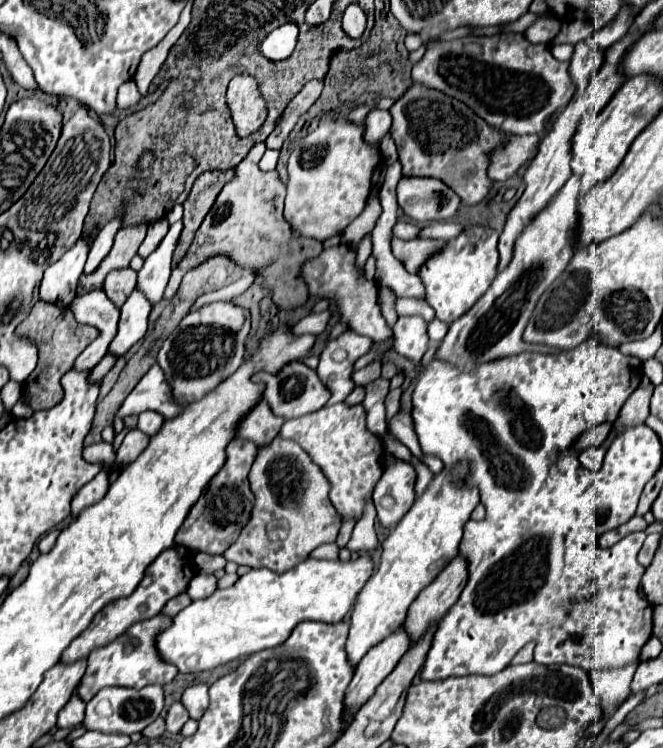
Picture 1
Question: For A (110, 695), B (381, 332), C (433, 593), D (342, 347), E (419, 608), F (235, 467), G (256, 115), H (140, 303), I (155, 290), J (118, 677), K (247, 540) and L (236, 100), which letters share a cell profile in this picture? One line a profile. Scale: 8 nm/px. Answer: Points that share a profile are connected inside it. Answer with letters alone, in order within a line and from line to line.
A
B
C E
D
F
G L
H
I
J
K

